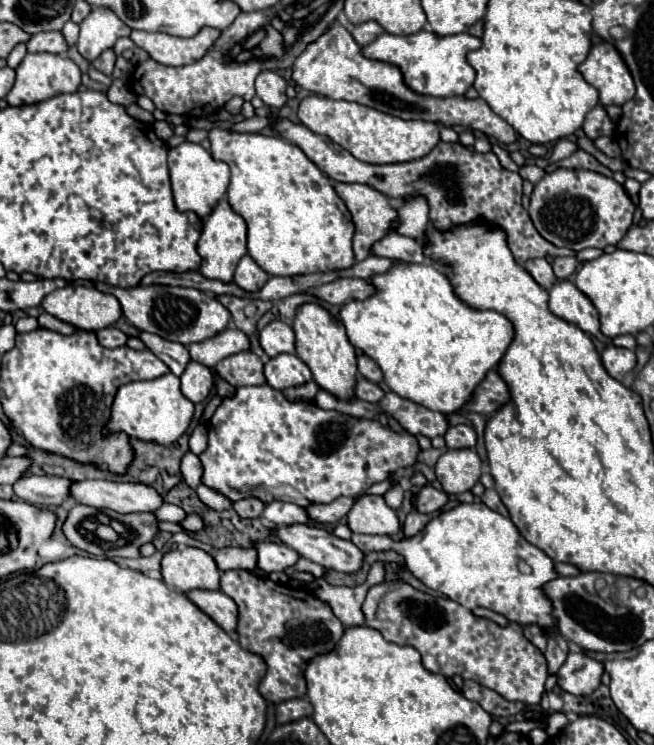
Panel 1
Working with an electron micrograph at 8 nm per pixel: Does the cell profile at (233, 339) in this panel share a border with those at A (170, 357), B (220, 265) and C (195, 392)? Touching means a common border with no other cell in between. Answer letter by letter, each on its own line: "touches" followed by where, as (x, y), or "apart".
A: touches (189, 353)
B: apart
C: touches (202, 363)

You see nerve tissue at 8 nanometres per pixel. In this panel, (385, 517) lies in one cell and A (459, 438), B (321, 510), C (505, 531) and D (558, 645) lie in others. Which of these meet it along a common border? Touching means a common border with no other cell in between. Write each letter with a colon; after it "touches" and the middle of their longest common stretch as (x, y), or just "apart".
A: apart
B: touches (348, 509)
C: touches (372, 534)
D: apart

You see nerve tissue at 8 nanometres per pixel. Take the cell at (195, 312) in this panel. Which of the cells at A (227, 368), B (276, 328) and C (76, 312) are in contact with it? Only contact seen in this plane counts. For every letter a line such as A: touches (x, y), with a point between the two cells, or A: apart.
A: apart
B: apart
C: touches (113, 295)

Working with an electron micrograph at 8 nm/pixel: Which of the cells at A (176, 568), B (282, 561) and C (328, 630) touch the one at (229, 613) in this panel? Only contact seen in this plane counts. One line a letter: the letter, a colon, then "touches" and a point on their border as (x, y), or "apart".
A: touches (202, 589)
B: apart
C: touches (237, 608)

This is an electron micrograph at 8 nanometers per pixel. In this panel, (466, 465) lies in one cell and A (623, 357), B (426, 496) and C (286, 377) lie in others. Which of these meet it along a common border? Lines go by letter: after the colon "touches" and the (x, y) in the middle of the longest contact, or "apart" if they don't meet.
A: apart
B: touches (446, 492)
C: apart

